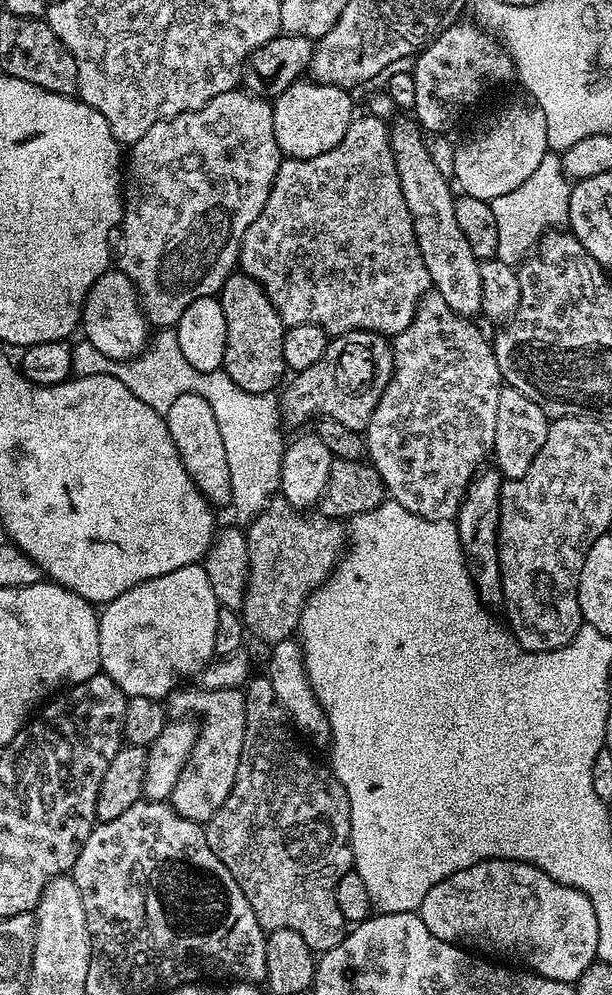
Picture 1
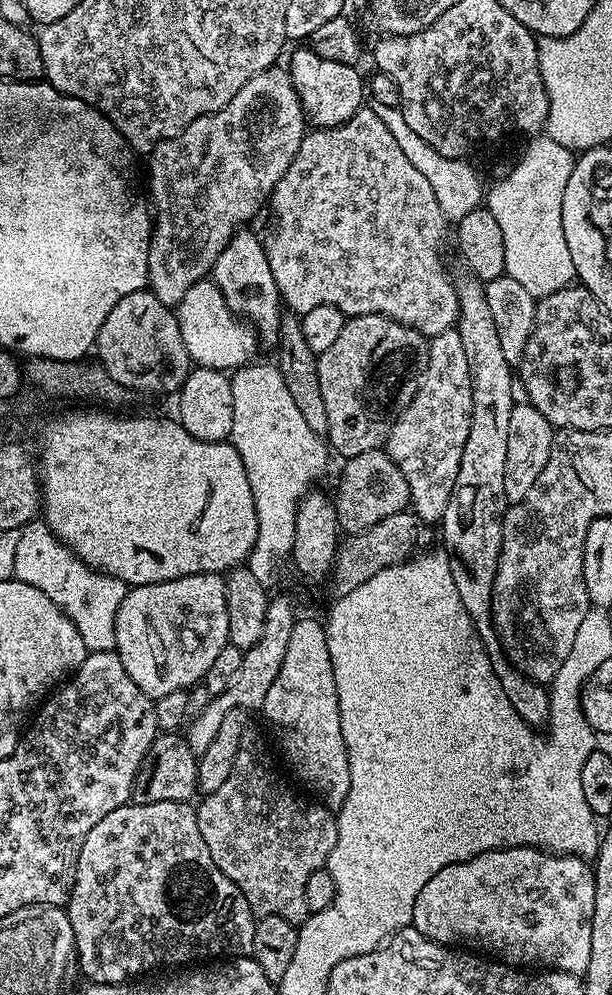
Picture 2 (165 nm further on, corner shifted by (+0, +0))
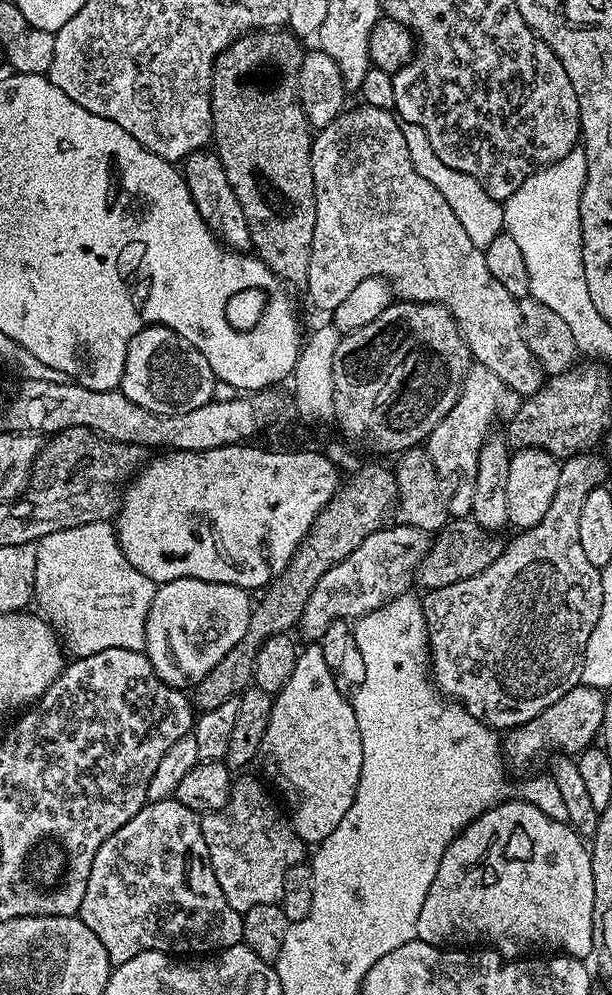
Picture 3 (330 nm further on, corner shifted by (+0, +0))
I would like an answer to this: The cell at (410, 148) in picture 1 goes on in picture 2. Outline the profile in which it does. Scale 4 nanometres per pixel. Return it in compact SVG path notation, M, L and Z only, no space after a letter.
M476 278L469 279L456 284L458 319L454 325L454 331L462 338L462 347L466 349L466 362L470 362L472 417L470 418L470 434L467 435L466 446L462 450L462 462L458 466L458 478L454 482L454 490L450 494L450 502L446 506L446 514L442 521L445 544L443 547L448 553L450 570L454 574L454 586L458 586L458 598L462 598L462 606L466 606L466 614L470 614L470 622L474 622L480 641L488 652L490 666L494 670L498 682L502 682L502 690L506 690L506 698L510 698L510 706L514 706L514 710L518 710L518 714L526 723L533 726L544 726L547 725L550 714L549 689L543 683L531 680L526 674L519 672L509 662L501 649L496 624L492 620L494 578L498 574L502 526L506 511L504 475L506 474L506 442L509 440L510 410L514 403L514 397L512 397L514 368L513 365L512 368L508 365L508 356L504 353L505 340L498 338L498 326L494 326L494 314L490 314L490 302L486 302L484 284Z

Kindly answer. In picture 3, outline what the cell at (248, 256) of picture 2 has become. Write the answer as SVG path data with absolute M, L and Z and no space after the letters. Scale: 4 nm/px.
M212 150L192 152L182 161L182 175L192 195L194 206L199 208L209 228L229 249L248 250L254 244L254 231L249 224L249 212L232 189L219 156Z

